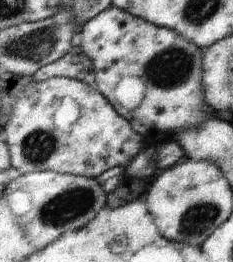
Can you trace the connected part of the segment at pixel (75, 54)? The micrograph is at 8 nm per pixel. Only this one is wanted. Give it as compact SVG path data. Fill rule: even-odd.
M76 43L71 52L67 52L65 56L51 62L43 68L39 68L33 76L36 82L49 80L56 77L68 77L91 87L96 87L95 70L93 70L93 62L89 56L82 52L81 46Z

